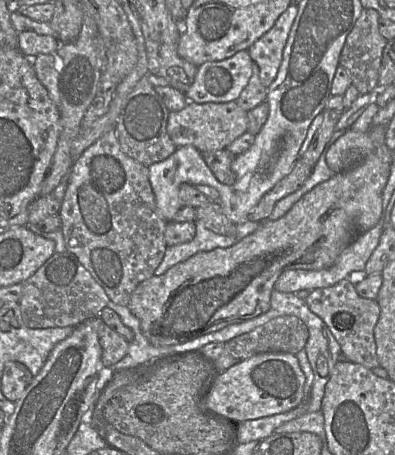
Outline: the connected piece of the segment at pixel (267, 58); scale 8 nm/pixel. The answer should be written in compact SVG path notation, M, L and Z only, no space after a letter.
M290 5L277 19L273 27L248 49L258 65L261 83L268 88L278 74L290 30L298 14L298 6Z

